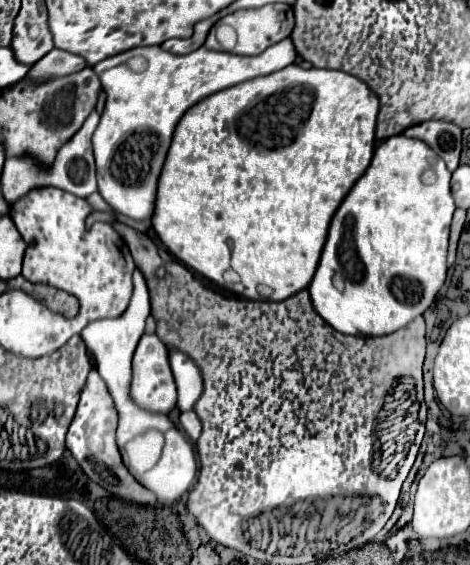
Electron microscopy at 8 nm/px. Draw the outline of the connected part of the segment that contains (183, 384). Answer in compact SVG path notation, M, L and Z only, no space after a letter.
M169 350L169 364L177 384L177 406L181 412L189 412L195 408L197 400L203 392L203 380L197 364L179 350Z

